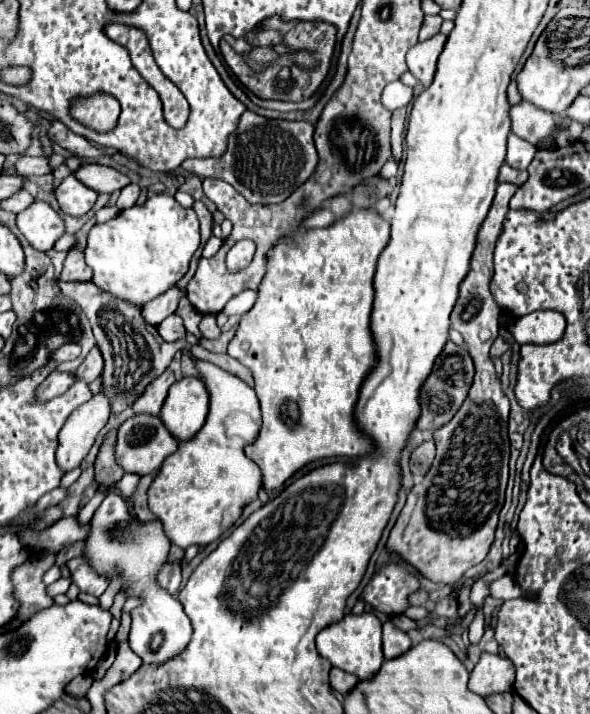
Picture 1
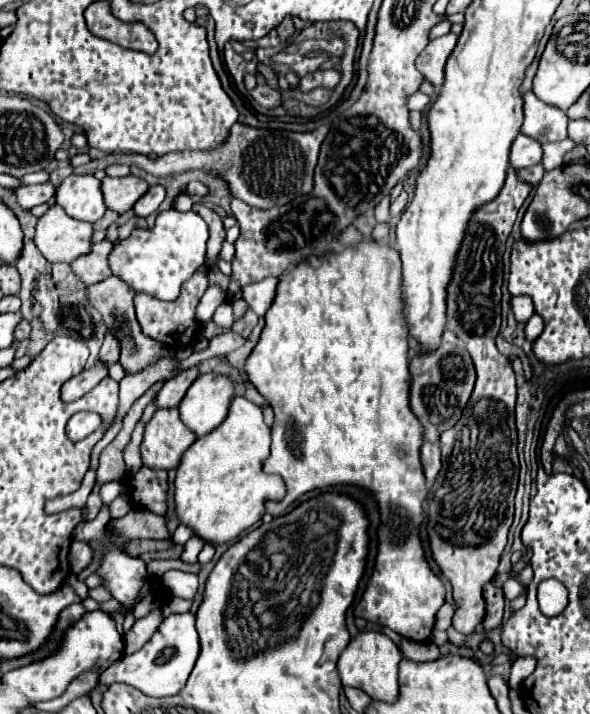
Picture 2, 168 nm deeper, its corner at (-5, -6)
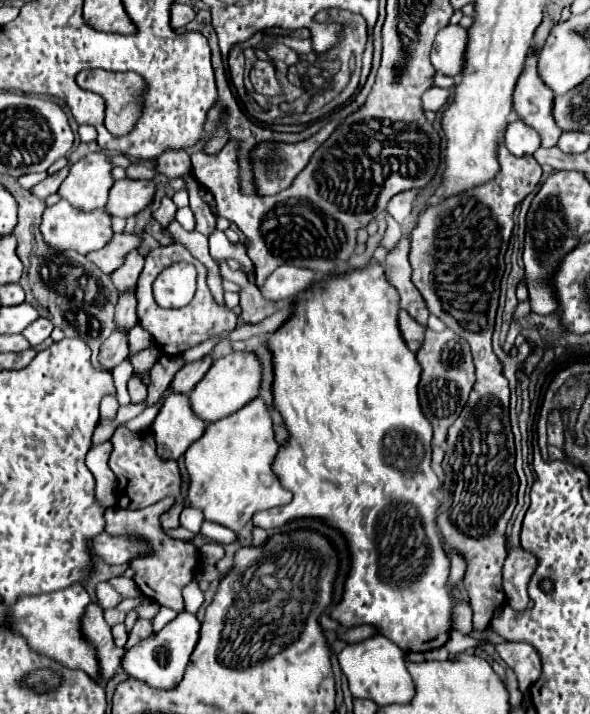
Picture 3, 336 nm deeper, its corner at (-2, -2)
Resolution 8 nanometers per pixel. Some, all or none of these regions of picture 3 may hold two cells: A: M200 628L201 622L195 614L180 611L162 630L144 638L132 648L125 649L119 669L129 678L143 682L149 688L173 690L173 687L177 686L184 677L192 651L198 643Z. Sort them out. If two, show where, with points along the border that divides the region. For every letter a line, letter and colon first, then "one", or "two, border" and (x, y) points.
A: one

